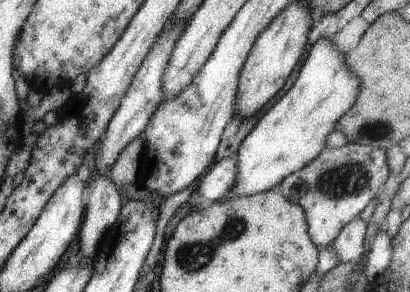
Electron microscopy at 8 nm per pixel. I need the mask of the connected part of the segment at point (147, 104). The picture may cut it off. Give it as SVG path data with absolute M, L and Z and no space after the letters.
M169 20L168 24L165 24L164 29L160 32L160 35L153 43L149 54L143 59L141 66L134 74L133 80L127 89L126 95L123 96L119 108L115 111L113 118L111 118L106 131L101 139L101 146L96 150L95 157L95 172L105 176L112 171L117 157L121 154L121 151L134 139L141 135L149 122L149 119L162 100L162 78L165 67L167 66L168 58L171 56L177 39L182 35L188 22L183 20L175 21Z

